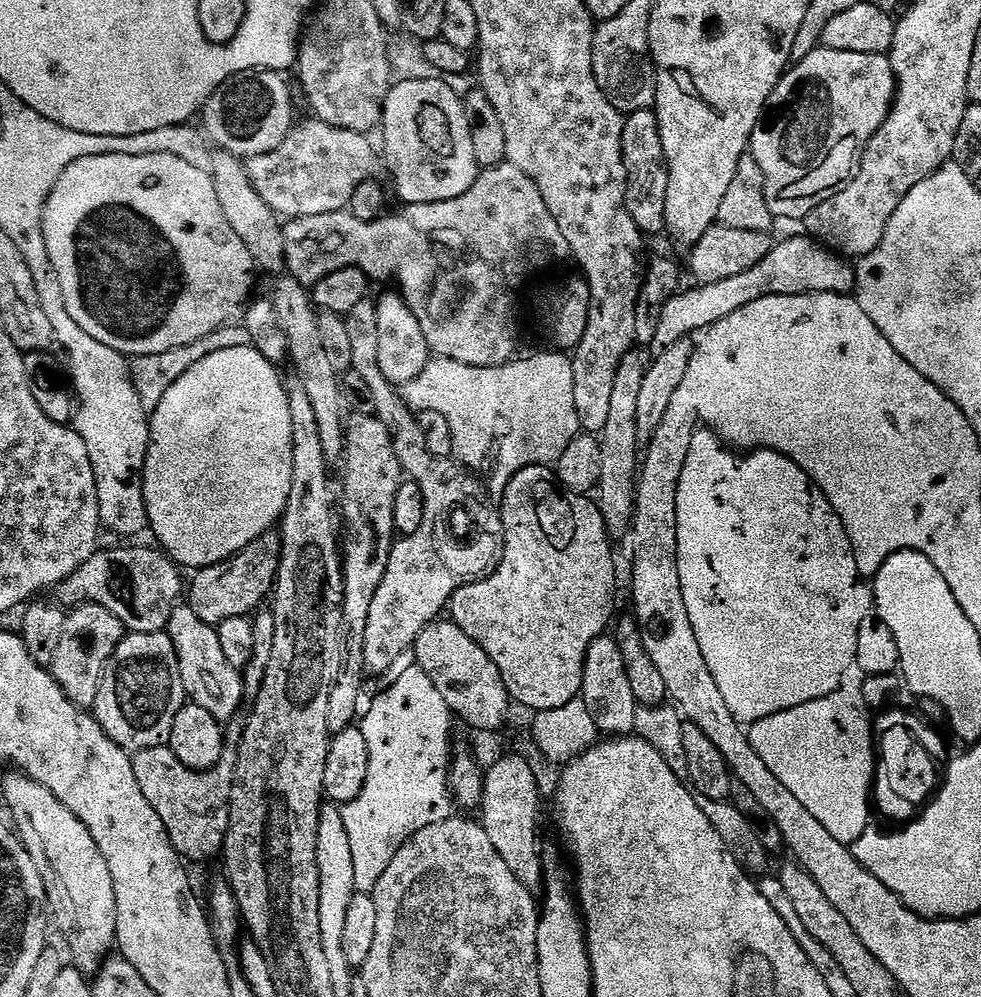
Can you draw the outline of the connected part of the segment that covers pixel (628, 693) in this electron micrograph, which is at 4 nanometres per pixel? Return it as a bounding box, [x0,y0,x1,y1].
[580,635,638,738]

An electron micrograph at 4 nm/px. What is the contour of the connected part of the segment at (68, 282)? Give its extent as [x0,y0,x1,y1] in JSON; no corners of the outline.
[44,154,252,358]

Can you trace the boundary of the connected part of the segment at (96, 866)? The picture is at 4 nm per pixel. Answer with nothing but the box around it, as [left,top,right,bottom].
[4,770,116,974]

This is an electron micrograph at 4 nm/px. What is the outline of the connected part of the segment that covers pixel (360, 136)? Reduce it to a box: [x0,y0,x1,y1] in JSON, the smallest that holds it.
[247,118,376,218]

